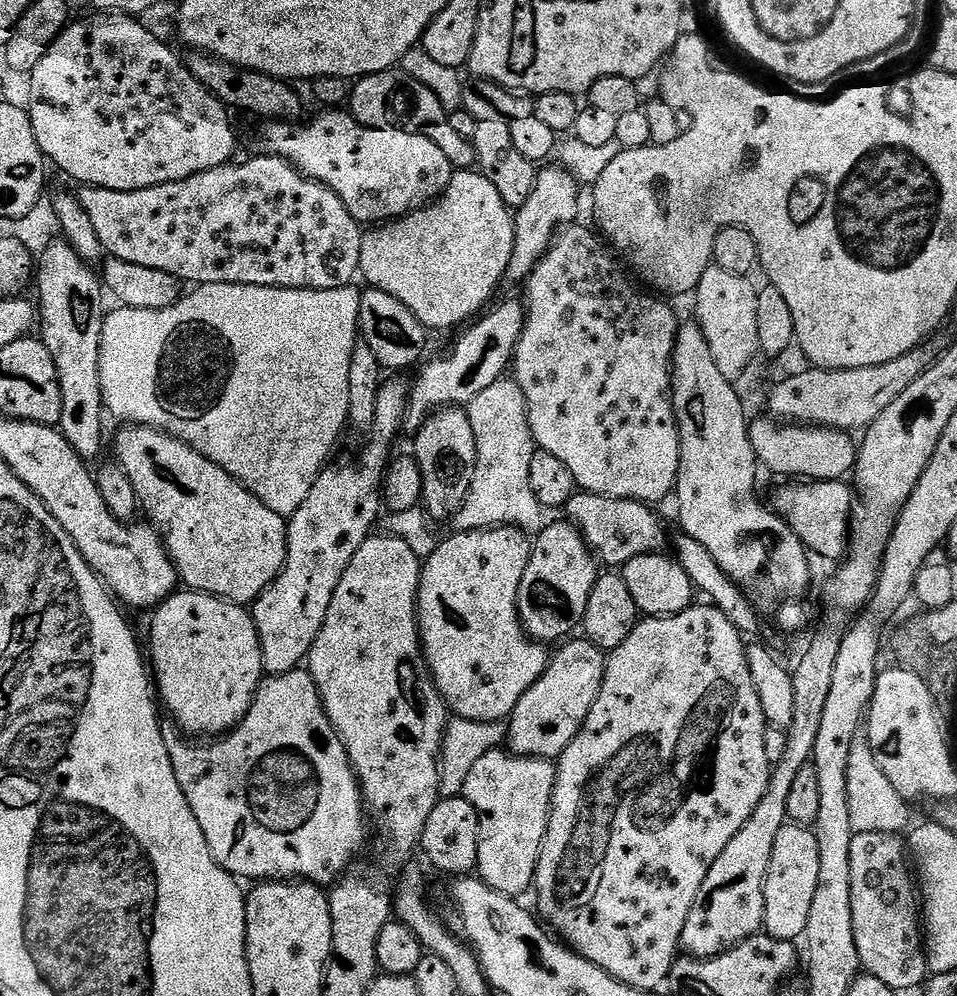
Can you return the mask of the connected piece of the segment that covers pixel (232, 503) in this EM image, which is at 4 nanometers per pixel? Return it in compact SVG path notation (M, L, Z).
M143 426L121 427L121 432L116 436L116 457L115 463L119 465L121 471L126 474L126 478L130 480L130 486L134 488L134 494L138 501L139 507L149 516L147 519L154 525L156 531L160 534L164 541L164 547L167 549L168 557L175 566L179 579L184 580L189 589L194 592L206 592L210 596L218 596L222 600L230 600L234 604L241 606L251 605L263 594L277 576L284 570L284 564L288 560L288 520L285 517L274 514L272 510L267 508L252 492L243 486L232 476L226 474L224 470L217 467L216 464L210 463L203 455L193 451L191 447L175 440L171 436L165 435L162 430L153 428L145 428Z

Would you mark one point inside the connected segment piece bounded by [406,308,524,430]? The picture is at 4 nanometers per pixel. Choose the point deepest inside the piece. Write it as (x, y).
(479, 359)

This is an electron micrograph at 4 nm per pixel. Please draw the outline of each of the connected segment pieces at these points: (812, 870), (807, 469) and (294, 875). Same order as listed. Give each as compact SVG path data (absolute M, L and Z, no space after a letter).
M786 822L782 830L778 830L774 854L770 854L770 866L764 879L763 931L779 940L799 941L806 930L806 918L810 918L814 890L818 890L816 833L811 827Z
M754 420L748 429L752 449L763 469L765 467L778 476L786 476L790 478L788 480L803 478L812 482L841 481L855 469L858 446L849 433L811 426L785 426L769 421Z
M297 670L281 676L268 676L256 692L256 697L252 700L250 710L244 715L244 720L215 742L193 742L181 735L172 722L165 723L163 729L166 750L170 754L178 786L182 786L182 794L186 794L190 810L194 810L194 818L198 818L198 826L202 826L202 834L206 834L206 846L210 846L210 854L216 859L219 868L226 869L231 876L241 881L307 882L319 886L335 885L349 871L348 863L351 862L352 855L363 850L364 843L368 840L368 832L370 836L370 824L366 819L366 809L360 794L360 784L356 780L356 772L352 769L352 763L346 754L343 742L340 741L340 735L334 730L326 714L324 703L320 700L320 691L316 689L314 678L309 672Z

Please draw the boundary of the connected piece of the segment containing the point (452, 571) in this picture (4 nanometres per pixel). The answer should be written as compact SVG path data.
M501 526L490 528L482 532L457 531L456 536L449 540L441 539L436 548L423 561L420 569L420 589L416 599L416 622L420 626L420 647L424 649L424 659L428 662L428 670L432 673L432 680L436 688L448 704L448 711L453 717L461 720L473 720L474 722L494 722L495 720L507 721L512 712L518 706L522 694L542 678L542 674L548 669L550 652L547 652L543 643L531 639L524 628L520 625L520 615L516 609L518 602L518 586L522 582L522 574L526 574L528 565L528 553L530 551L530 540L523 531L514 526Z

